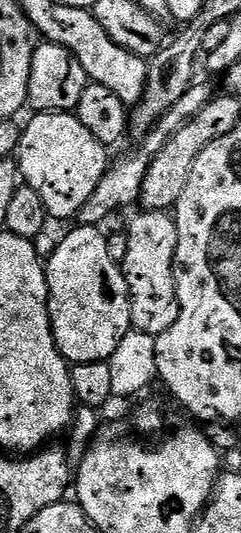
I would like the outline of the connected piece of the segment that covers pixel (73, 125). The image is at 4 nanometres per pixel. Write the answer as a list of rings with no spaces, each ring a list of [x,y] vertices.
[[[40,112],[32,117],[19,137],[17,163],[22,183],[37,190],[52,221],[74,221],[107,172],[108,145],[97,142],[71,112]]]

